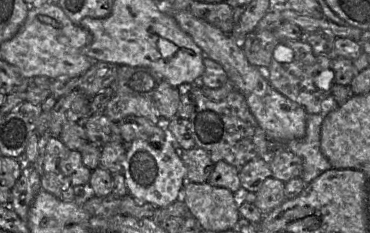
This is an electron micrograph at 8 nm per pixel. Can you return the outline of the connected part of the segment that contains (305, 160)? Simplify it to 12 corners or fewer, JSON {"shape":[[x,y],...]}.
{"shape":[[326,99],[307,115],[305,135],[284,143],[302,159],[301,177],[311,183],[333,168],[321,150],[326,116],[338,107]]}

